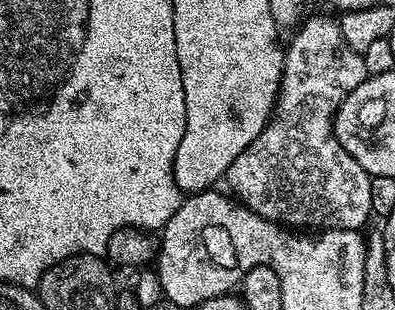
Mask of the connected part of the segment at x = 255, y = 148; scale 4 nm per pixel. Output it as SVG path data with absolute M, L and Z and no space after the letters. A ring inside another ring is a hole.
M308 16L294 30L291 42L286 42L283 55L283 78L279 84L279 96L275 98L275 111L271 114L271 121L233 159L227 169L225 185L237 198L239 204L252 209L270 221L277 221L284 227L298 227L303 231L322 231L325 229L358 229L364 228L367 217L372 216L369 203L369 187L371 174L345 151L335 137L335 115L341 103L359 84L366 81L369 74L363 54L353 51L349 43L341 35L338 20L330 21L327 17Z

